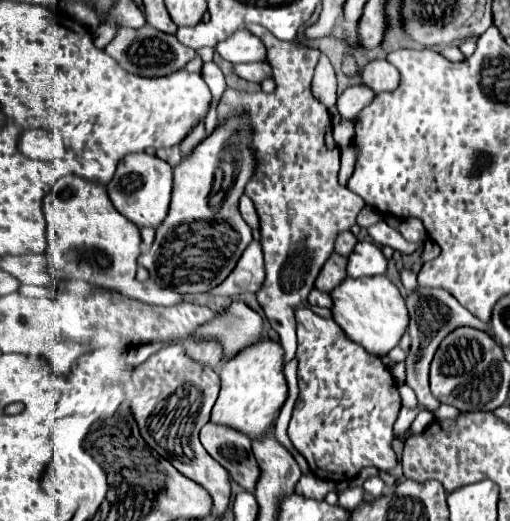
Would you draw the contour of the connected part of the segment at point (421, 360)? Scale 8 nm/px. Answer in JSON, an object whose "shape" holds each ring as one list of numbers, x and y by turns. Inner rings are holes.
{"shape":[[418,286,416,290,408,292,408,296,404,298,406,300,406,308,408,308,408,318,410,318,410,324,408,324,408,334,410,334,410,350,406,354,406,384,416,392,416,398,422,406,426,406,428,410,434,410,434,404,440,404,432,394,430,394,430,388,428,388,428,368,430,368,430,362,432,362,432,356,438,348,438,344,456,328,462,328,462,326,470,326,470,328,478,328,482,332,488,332,490,334,490,326,486,322,482,322,480,318,476,318,472,312,468,312,448,290,444,288,424,288,424,286]]}

